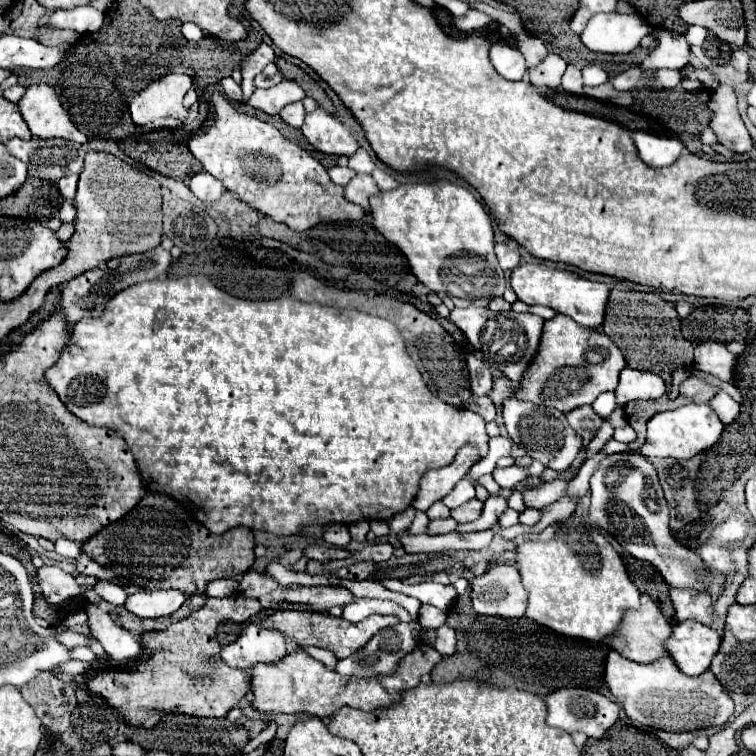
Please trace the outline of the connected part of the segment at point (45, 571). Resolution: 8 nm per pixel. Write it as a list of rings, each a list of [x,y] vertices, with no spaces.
[[[43,566],[43,568],[39,568],[37,578],[39,578],[43,598],[49,604],[59,604],[59,602],[63,602],[67,598],[85,594],[85,586],[79,586],[75,576],[61,570],[59,566]]]

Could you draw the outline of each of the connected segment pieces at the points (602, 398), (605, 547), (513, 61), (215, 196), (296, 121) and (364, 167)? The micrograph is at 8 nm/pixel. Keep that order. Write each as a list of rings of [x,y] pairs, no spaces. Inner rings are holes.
[[[603,392],[595,398],[595,402],[591,404],[591,408],[601,416],[601,418],[607,418],[613,414],[613,410],[617,408],[615,406],[615,394],[613,392]]]
[[[559,522],[559,530],[551,542],[523,542],[517,548],[517,568],[523,578],[523,586],[529,592],[529,606],[525,616],[533,622],[555,630],[567,638],[579,638],[589,642],[607,640],[623,620],[627,610],[639,608],[639,590],[627,576],[625,564],[615,548],[601,536],[601,532],[589,524],[567,524]]]
[[[491,44],[489,58],[493,68],[507,80],[521,80],[527,72],[525,58],[519,54],[517,48],[511,48],[507,44]]]
[[[209,172],[195,174],[189,180],[189,188],[203,202],[215,202],[215,200],[219,200],[219,196],[223,196],[227,192],[225,186],[217,178],[213,178]]]
[[[293,102],[293,104],[285,106],[279,116],[281,116],[289,126],[299,128],[299,126],[303,124],[303,120],[305,120],[305,114],[307,114],[307,112],[305,112],[303,104],[301,104],[301,102]]]
[[[359,148],[355,156],[351,156],[349,160],[349,166],[355,170],[355,172],[365,172],[365,174],[371,174],[375,164],[371,160],[371,156],[365,152],[365,148]]]

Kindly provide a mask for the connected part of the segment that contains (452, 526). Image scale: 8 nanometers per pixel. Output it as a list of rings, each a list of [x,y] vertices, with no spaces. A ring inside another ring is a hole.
[[[453,518],[431,520],[431,524],[429,524],[429,534],[447,534],[447,532],[455,532],[457,526],[459,526],[459,522],[455,522]]]

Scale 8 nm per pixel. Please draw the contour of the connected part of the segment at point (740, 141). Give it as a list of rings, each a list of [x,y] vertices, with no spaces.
[[[721,84],[713,92],[713,96],[709,100],[709,108],[715,112],[715,116],[711,120],[711,130],[717,134],[719,142],[737,152],[749,152],[753,148],[753,140],[751,140],[743,120],[739,118],[737,96],[735,96],[733,86]]]

